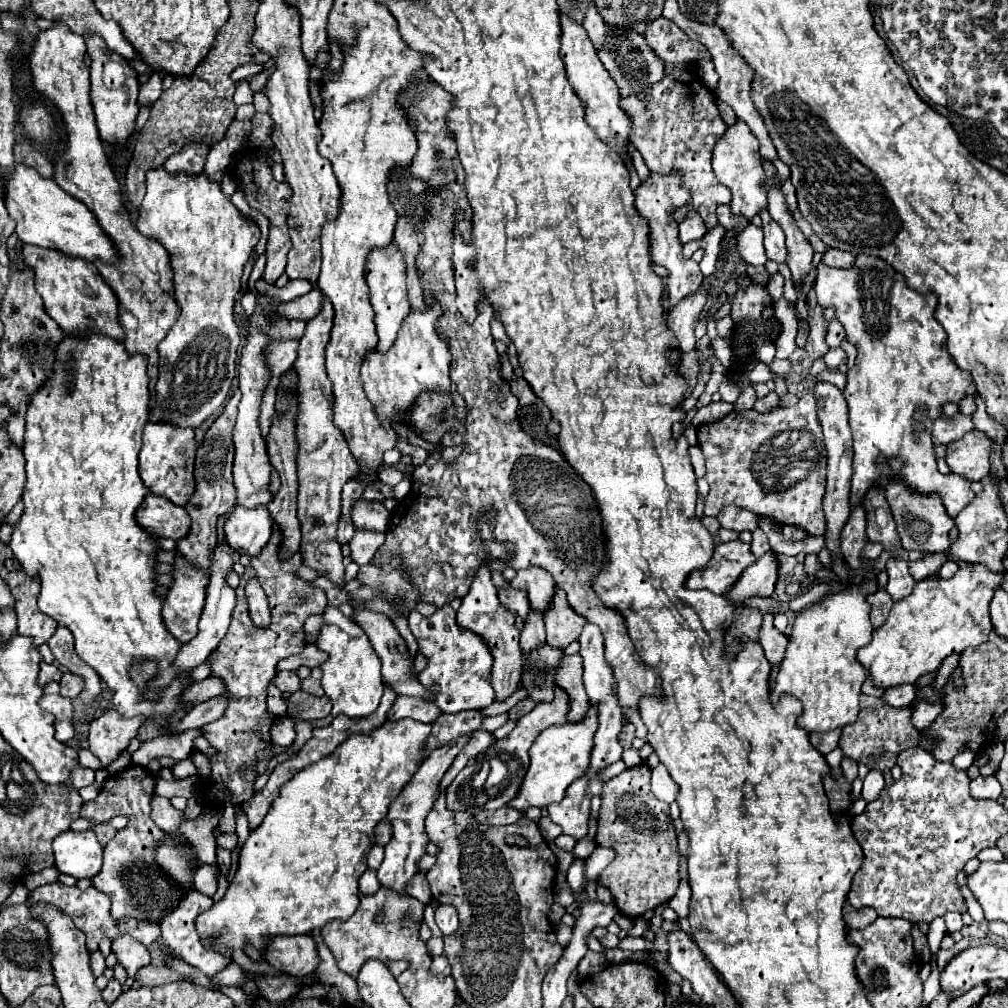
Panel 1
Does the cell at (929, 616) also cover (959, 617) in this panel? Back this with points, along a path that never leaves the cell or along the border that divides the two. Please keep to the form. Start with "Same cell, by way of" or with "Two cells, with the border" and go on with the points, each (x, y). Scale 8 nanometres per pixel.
Same cell, by way of (959, 614)

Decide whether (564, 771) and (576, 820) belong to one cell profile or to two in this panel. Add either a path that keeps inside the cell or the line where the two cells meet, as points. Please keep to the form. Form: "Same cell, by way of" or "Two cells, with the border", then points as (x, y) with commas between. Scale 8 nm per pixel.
Two cells, with the border (547, 809), (551, 804), (561, 802), (567, 788), (577, 778), (586, 775)

